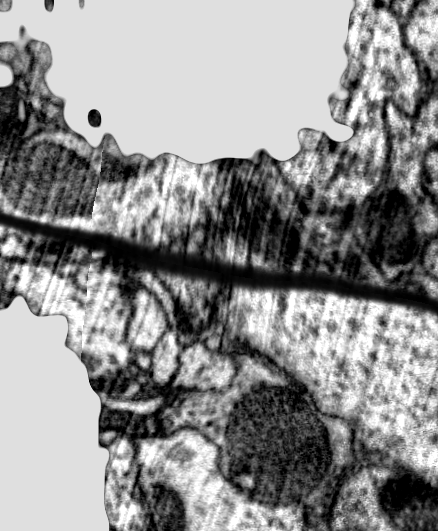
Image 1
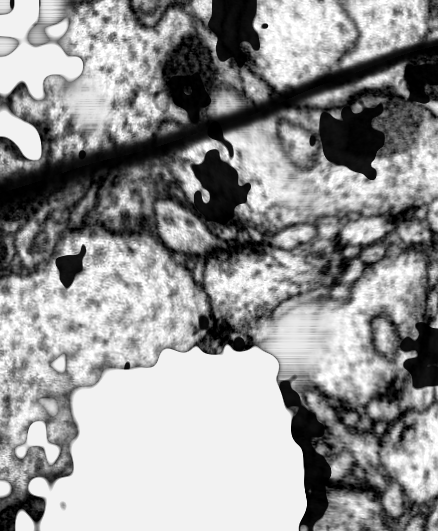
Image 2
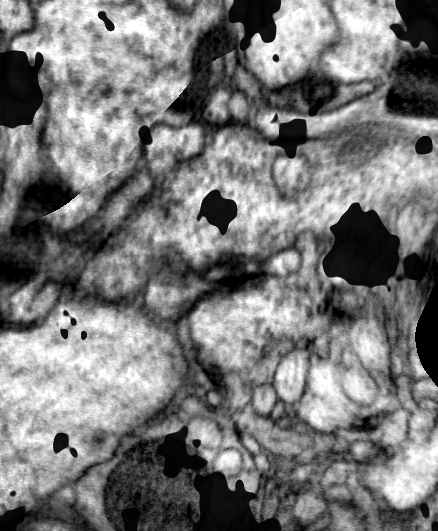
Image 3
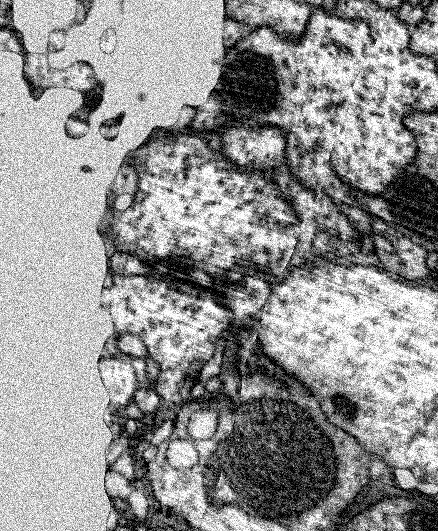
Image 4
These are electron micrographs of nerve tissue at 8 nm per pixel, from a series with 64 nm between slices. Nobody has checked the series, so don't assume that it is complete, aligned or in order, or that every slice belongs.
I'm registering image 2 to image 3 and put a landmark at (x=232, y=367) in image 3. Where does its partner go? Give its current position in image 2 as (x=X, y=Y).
(x=237, y=324)

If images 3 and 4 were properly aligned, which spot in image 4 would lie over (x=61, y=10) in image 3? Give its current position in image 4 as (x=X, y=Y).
(x=390, y=30)

